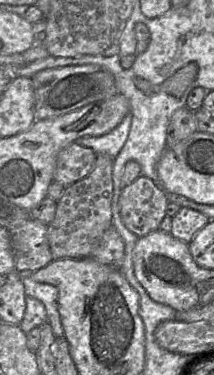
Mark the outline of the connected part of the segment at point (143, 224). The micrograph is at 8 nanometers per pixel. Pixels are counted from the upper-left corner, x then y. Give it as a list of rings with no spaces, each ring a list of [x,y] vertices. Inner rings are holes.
[[[143,175],[125,186],[119,198],[124,225],[139,238],[160,228],[168,204],[166,192]]]

